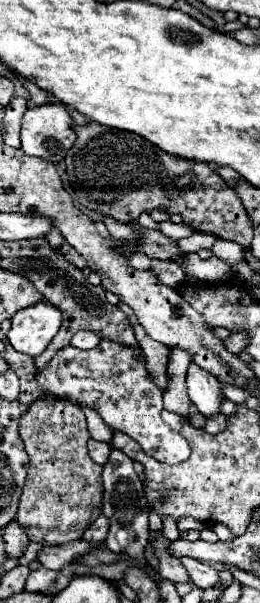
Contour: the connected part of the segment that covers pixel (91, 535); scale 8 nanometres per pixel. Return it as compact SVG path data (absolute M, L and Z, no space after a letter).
M101 514L101 516L87 528L87 532L83 534L83 540L101 544L101 542L105 540L105 536L107 536L107 530L109 530L109 520Z

